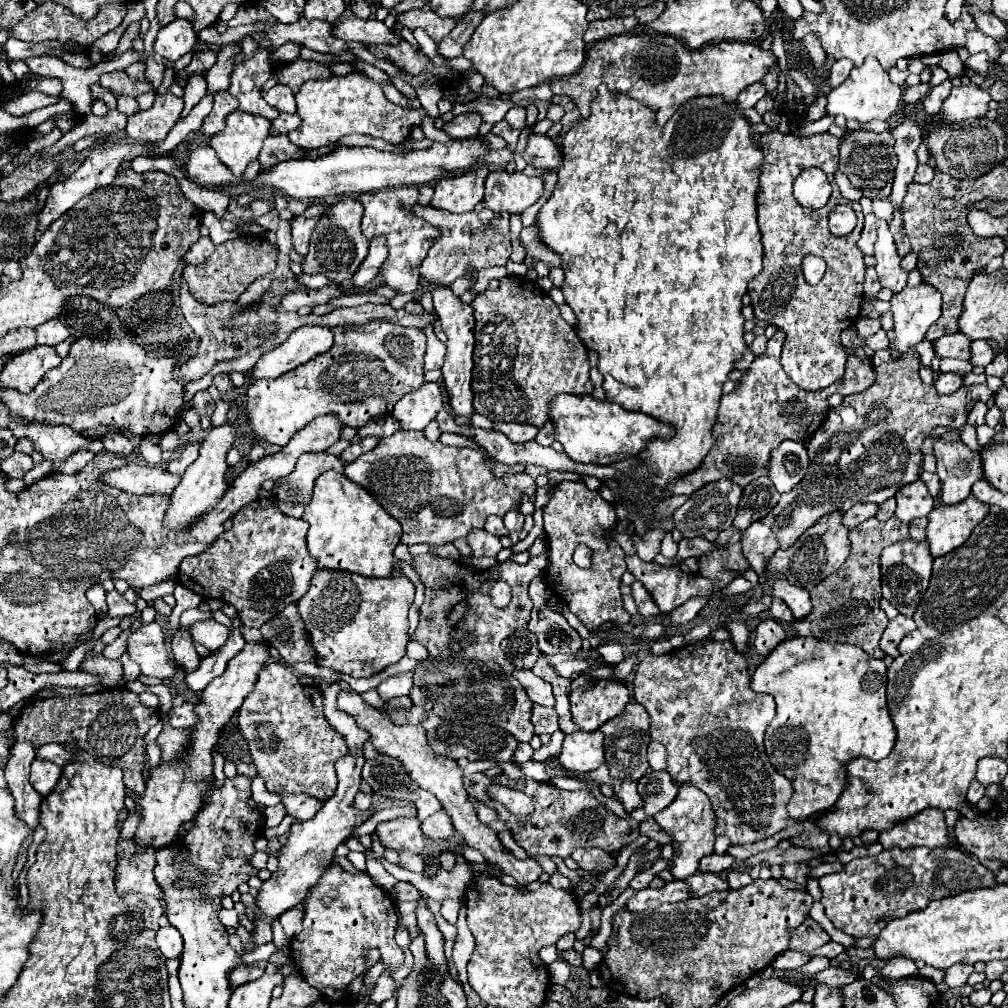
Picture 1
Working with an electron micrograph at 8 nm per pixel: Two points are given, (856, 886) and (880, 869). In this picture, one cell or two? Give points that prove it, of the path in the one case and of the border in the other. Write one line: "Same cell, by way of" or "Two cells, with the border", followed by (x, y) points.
Same cell, by way of (873, 878)

